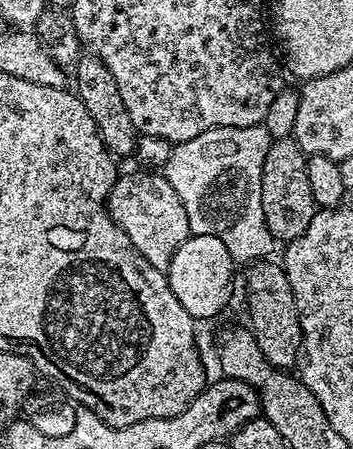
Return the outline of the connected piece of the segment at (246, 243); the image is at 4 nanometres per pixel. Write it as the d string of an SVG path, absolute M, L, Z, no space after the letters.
M264 125L234 128L210 128L194 140L173 145L172 155L164 162L163 176L170 182L182 205L186 208L186 217L192 234L218 236L230 252L233 263L251 264L269 257L274 247L270 228L266 228L266 216L262 216L262 164L266 164L266 152L272 143L272 133Z

